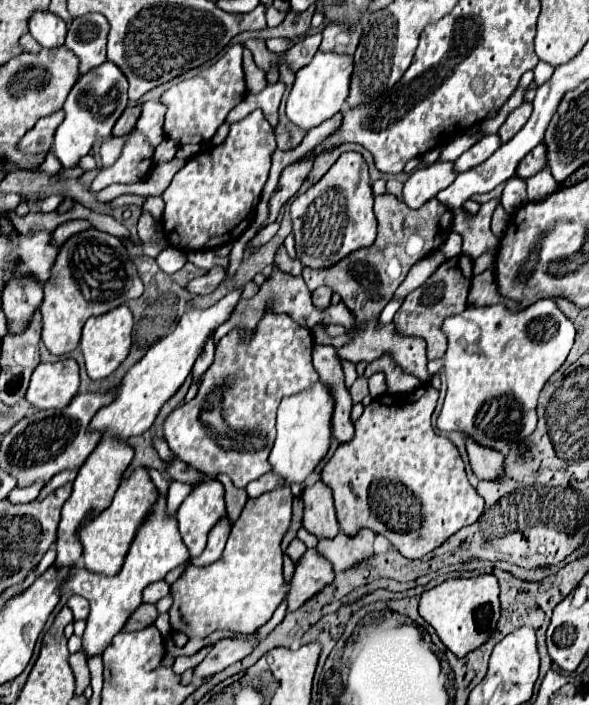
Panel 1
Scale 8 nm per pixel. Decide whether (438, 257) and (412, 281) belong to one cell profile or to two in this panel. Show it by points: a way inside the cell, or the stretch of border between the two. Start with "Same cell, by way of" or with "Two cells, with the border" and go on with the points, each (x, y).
Same cell, by way of (426, 268)

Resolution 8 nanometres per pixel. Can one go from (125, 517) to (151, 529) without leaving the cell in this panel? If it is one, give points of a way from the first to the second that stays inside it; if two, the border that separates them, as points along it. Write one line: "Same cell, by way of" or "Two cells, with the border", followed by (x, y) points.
Two cells, with the border (117, 574), (120, 573), (124, 565), (137, 531), (144, 523), (144, 520), (150, 515), (159, 495)

